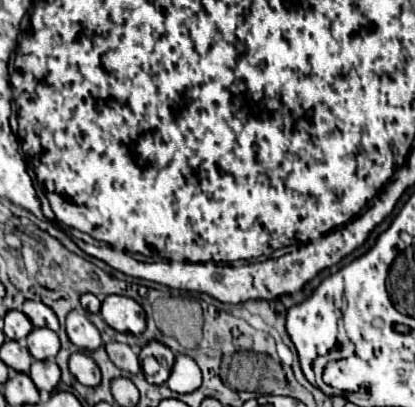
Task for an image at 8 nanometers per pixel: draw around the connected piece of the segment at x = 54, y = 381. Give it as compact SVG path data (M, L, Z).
M44 359L44 361L32 363L28 375L34 381L34 385L44 391L54 391L60 381L60 369L54 363L54 359Z

